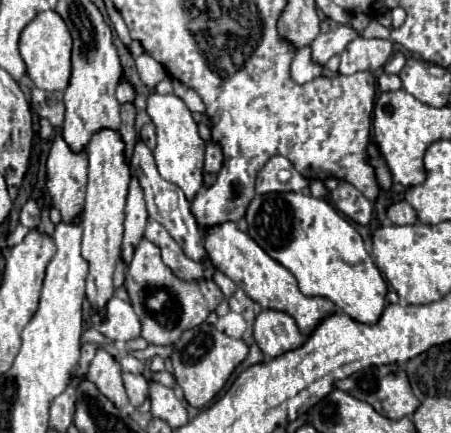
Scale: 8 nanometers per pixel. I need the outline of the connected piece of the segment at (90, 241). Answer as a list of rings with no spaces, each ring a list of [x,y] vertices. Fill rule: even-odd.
[[[104,129],[96,133],[86,149],[88,153],[88,189],[84,213],[80,219],[82,227],[82,257],[88,261],[86,275],[86,299],[90,303],[90,311],[98,313],[104,319],[104,307],[108,299],[114,295],[112,275],[116,269],[116,261],[120,259],[122,245],[122,223],[124,223],[124,205],[128,195],[128,183],[132,171],[128,163],[124,163],[124,143],[118,131]]]

